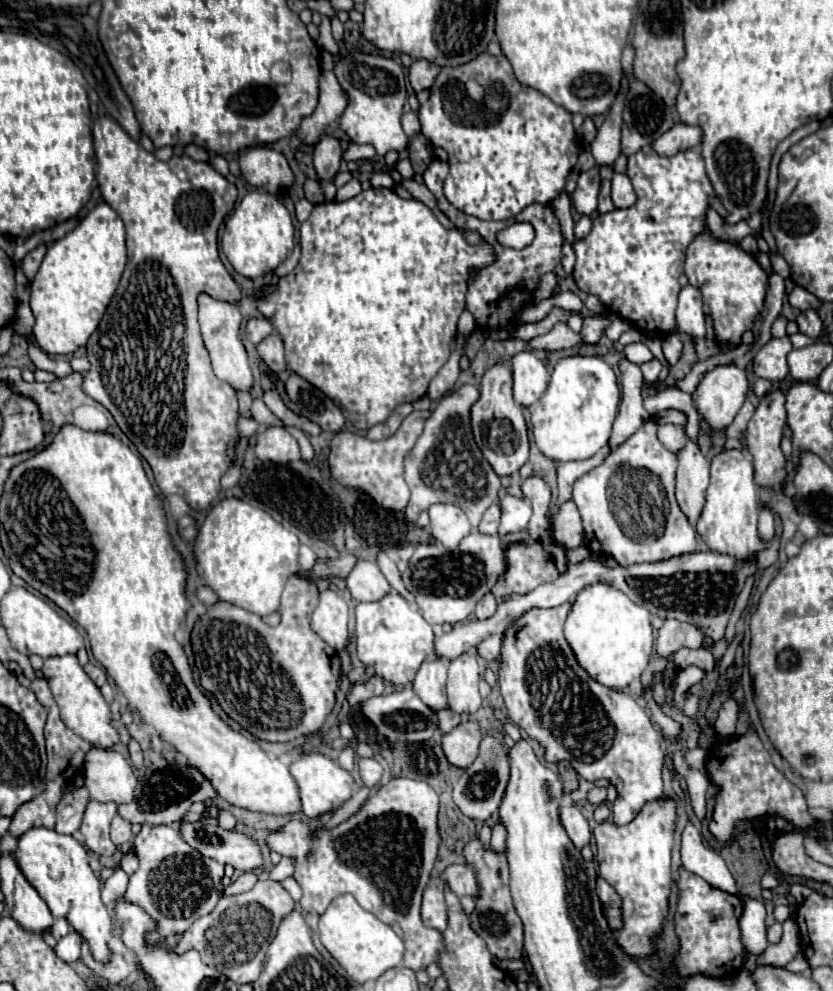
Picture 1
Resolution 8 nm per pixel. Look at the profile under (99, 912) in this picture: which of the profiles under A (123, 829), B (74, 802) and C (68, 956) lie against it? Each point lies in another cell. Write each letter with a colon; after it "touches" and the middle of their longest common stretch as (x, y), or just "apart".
A: apart
B: touches (63, 833)
C: touches (79, 933)

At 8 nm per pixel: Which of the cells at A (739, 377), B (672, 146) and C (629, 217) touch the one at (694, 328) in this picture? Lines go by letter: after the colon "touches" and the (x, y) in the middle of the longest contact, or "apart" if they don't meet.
A: apart
B: apart
C: touches (675, 312)

